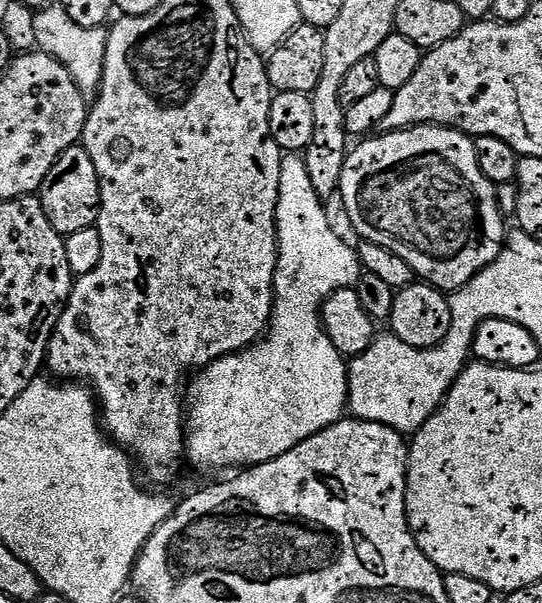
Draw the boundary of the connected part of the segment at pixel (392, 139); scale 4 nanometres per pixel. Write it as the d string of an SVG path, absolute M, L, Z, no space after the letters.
M404 127L401 131L387 131L374 134L372 137L365 137L361 143L352 148L346 154L343 173L341 174L341 186L339 188L339 200L345 206L345 215L349 218L349 223L362 236L364 242L374 243L383 249L391 249L395 257L403 257L407 265L411 265L414 276L420 277L431 287L436 287L438 291L452 293L459 290L467 281L471 281L487 265L499 257L499 253L505 248L507 238L506 216L502 215L497 204L497 187L483 177L483 169L479 169L479 161L475 161L475 145L473 139L463 131L458 131L456 127Z

